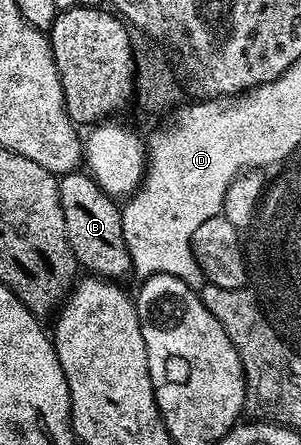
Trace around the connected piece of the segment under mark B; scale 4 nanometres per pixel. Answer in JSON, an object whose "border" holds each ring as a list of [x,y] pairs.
{"border":[[[77,168],[70,174],[59,175],[58,196],[62,216],[66,220],[66,236],[77,263],[85,271],[109,280],[124,280],[132,270],[130,252],[122,236],[121,207],[117,199],[107,194],[91,174]]]}

